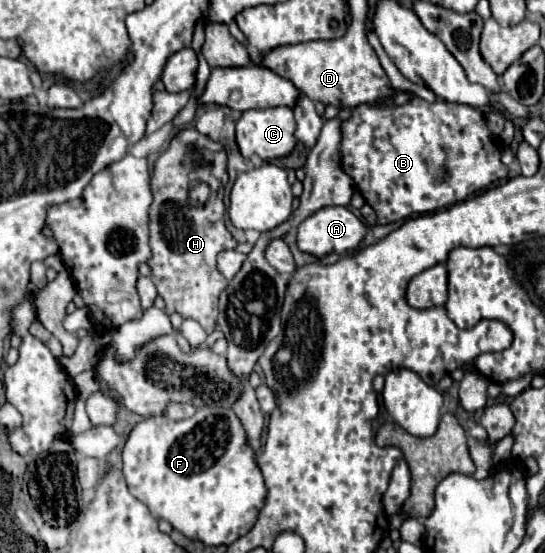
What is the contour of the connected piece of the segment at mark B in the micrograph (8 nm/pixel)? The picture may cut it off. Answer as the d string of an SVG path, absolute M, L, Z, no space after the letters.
M415 96L403 106L361 104L353 108L351 114L353 116L343 122L341 166L345 174L355 180L355 186L365 202L377 212L379 224L409 218L411 212L427 214L463 202L507 178L507 166L501 162L499 140L489 132L483 112L477 108L449 104L445 100L427 102Z

